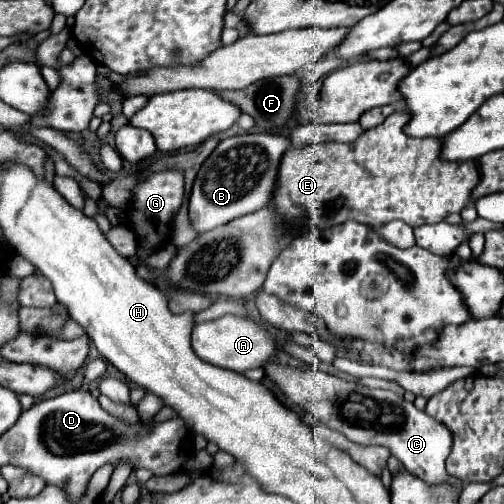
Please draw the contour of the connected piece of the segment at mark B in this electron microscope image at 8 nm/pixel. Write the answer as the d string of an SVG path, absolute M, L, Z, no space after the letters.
M246 133L224 139L202 163L196 175L188 205L192 229L200 235L266 207L274 197L280 159L288 147L288 137L268 133Z

